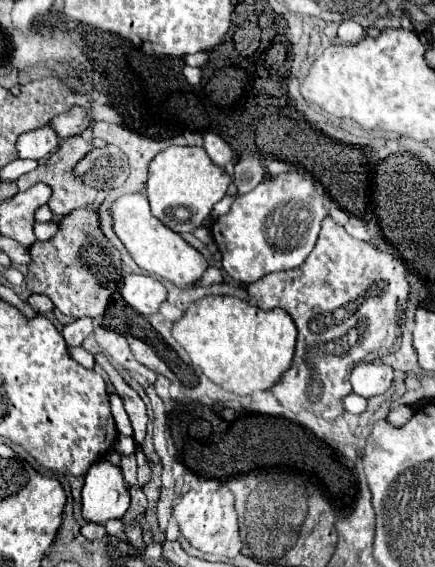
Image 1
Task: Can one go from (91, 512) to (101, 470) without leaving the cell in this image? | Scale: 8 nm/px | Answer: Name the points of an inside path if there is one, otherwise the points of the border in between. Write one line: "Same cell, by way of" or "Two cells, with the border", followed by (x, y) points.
Same cell, by way of (99, 491)

